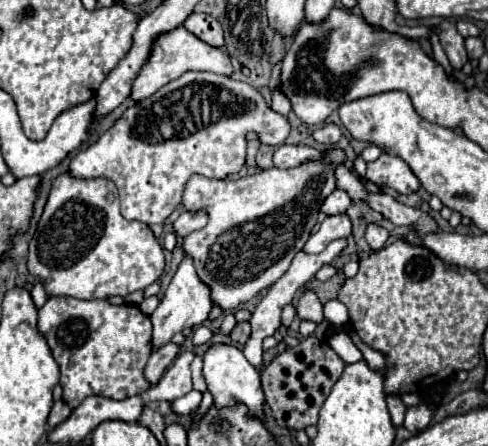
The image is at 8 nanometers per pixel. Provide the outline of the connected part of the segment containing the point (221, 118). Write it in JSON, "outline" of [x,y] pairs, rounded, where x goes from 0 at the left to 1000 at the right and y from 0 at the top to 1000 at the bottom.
{"outline":[[[387,159],[363,182],[330,195],[322,209],[264,240],[252,262],[215,294],[195,325],[178,339],[166,339],[141,383],[150,397],[191,401],[219,397],[227,401],[248,442],[248,482],[268,496],[289,496],[297,504],[334,500],[367,460],[379,428],[379,415],[391,392],[416,392],[428,401],[461,401],[482,392],[502,370],[506,348],[506,298],[527,298],[539,325],[580,325],[596,298],[596,276],[584,258],[559,249],[539,213],[510,186],[482,182],[473,173],[453,173],[445,164]]]}

